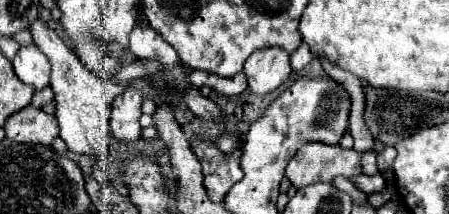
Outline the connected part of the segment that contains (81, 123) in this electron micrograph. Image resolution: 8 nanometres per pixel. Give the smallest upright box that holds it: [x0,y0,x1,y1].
[28,18,129,160]

